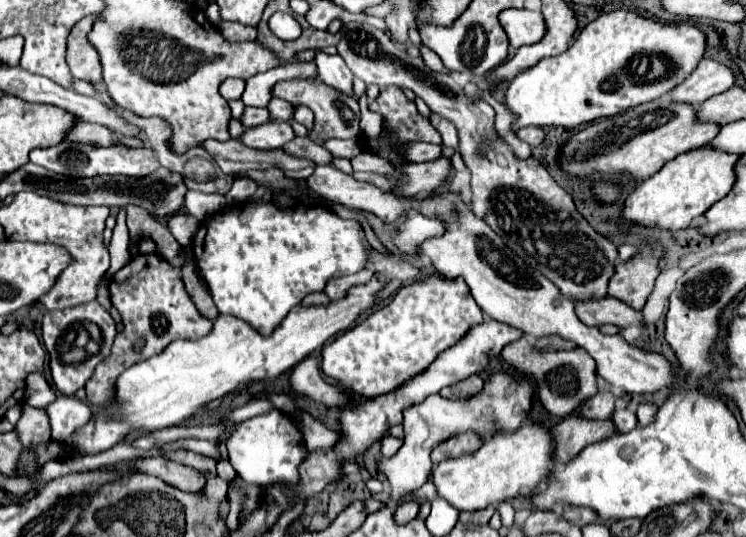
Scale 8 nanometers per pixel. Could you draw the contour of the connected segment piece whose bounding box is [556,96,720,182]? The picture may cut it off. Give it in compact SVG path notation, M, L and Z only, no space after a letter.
M666 96L640 104L618 116L590 124L576 132L562 146L556 162L572 178L588 178L594 174L624 174L634 182L642 182L660 172L662 166L676 156L704 146L718 134L720 126L696 120L696 108L676 104Z

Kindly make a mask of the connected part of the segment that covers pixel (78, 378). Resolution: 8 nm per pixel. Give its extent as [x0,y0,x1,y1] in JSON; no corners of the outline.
[42,300,116,396]

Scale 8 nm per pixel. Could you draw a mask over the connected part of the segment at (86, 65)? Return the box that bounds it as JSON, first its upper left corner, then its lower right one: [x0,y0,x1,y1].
[68,15,102,82]

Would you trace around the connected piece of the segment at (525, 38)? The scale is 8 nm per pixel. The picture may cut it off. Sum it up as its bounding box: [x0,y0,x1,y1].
[498,10,546,48]

